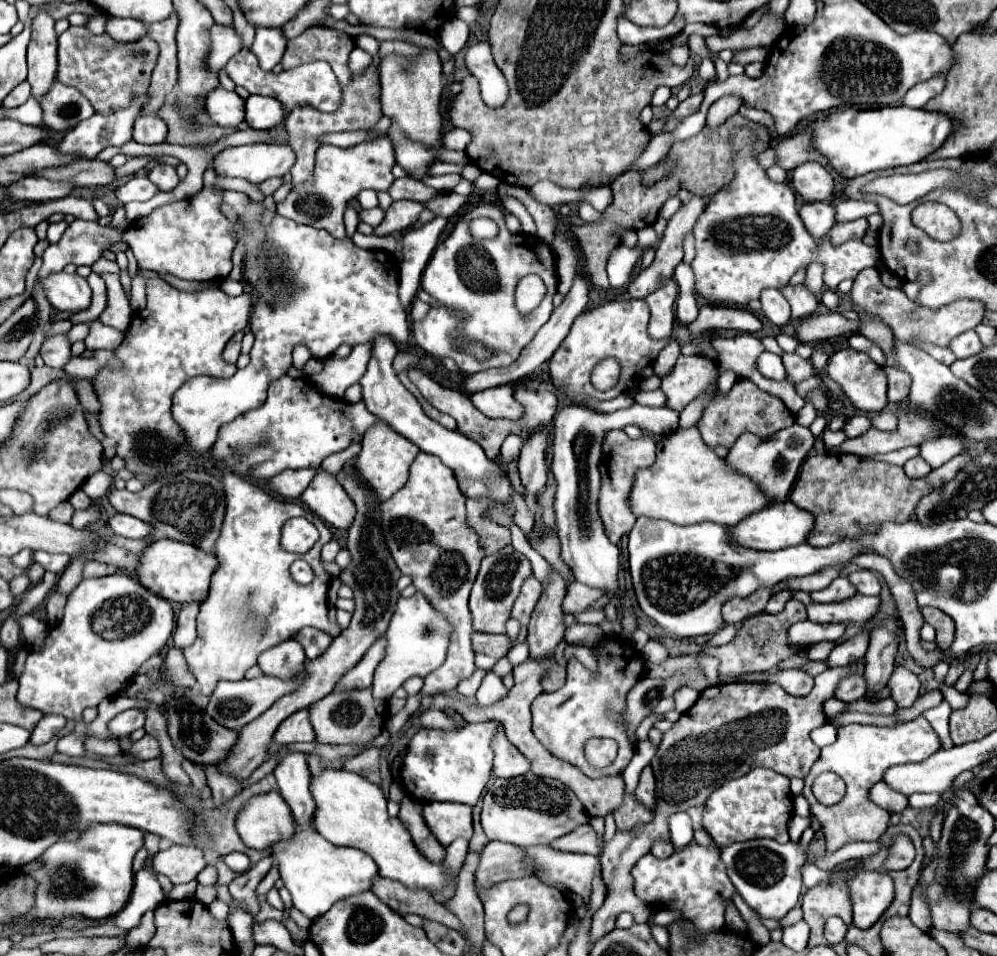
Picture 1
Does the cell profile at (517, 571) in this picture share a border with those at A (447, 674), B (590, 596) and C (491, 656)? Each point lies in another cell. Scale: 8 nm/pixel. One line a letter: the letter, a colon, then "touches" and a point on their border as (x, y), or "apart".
A: touches (469, 595)
B: apart
C: touches (489, 632)

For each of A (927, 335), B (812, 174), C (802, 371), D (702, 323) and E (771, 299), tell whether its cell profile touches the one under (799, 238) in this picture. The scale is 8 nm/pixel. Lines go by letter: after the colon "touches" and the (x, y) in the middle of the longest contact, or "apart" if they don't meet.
A: touches (864, 268)
B: touches (794, 191)
C: apart
D: touches (727, 304)
E: touches (766, 288)

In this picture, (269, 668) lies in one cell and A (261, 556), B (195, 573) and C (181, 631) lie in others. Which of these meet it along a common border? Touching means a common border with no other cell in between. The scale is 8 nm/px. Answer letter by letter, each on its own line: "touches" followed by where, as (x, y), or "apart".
A: touches (271, 647)
B: apart
C: apart

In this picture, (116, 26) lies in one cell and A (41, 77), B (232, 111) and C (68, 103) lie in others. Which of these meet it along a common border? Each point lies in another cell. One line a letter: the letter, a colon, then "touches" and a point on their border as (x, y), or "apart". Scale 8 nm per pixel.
A: apart
B: apart
C: apart

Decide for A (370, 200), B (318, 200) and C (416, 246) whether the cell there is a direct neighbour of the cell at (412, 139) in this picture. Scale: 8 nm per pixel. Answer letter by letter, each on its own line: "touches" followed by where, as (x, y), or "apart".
A: apart
B: touches (392, 147)
C: apart

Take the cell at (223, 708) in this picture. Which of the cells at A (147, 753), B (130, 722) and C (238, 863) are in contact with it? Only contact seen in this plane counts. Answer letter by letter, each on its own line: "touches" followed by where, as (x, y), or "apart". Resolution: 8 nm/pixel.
A: apart
B: apart
C: apart

